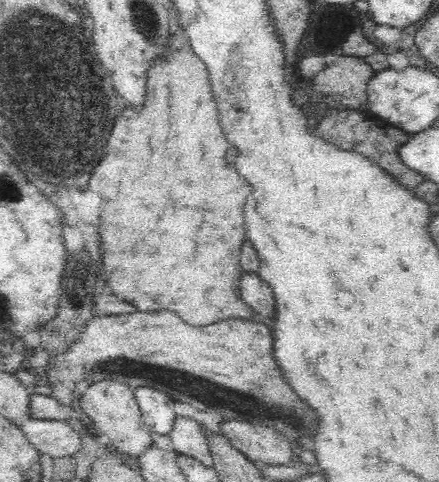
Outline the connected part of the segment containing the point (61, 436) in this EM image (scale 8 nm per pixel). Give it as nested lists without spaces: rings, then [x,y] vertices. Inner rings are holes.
[[[28,419],[19,422],[25,438],[40,454],[72,456],[81,447],[81,436],[66,421]]]

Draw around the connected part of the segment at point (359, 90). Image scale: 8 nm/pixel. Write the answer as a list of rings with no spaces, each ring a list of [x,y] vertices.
[[[339,55],[338,60],[327,66],[312,78],[312,92],[320,92],[342,101],[348,108],[364,110],[367,108],[367,86],[377,72],[362,57]]]

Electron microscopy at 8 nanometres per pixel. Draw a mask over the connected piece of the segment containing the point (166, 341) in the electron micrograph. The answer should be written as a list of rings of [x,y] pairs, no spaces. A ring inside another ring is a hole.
[[[169,310],[118,316],[98,314],[90,319],[68,352],[49,358],[45,374],[50,384],[114,379],[132,388],[150,387],[169,395],[174,402],[186,402],[200,411],[210,408],[225,419],[272,427],[291,444],[308,446],[318,432],[320,418],[284,380],[286,375],[274,356],[274,341],[272,328],[250,319],[225,319],[212,326],[190,326]]]

